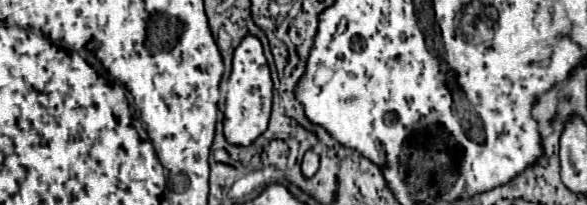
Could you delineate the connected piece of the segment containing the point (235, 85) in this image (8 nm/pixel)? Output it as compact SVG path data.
M247 36L235 48L233 70L231 70L231 76L227 82L223 134L229 144L249 146L255 142L257 136L261 136L267 130L269 112L271 112L271 92L273 92L273 82L271 82L267 60L263 56L261 42L255 36Z

